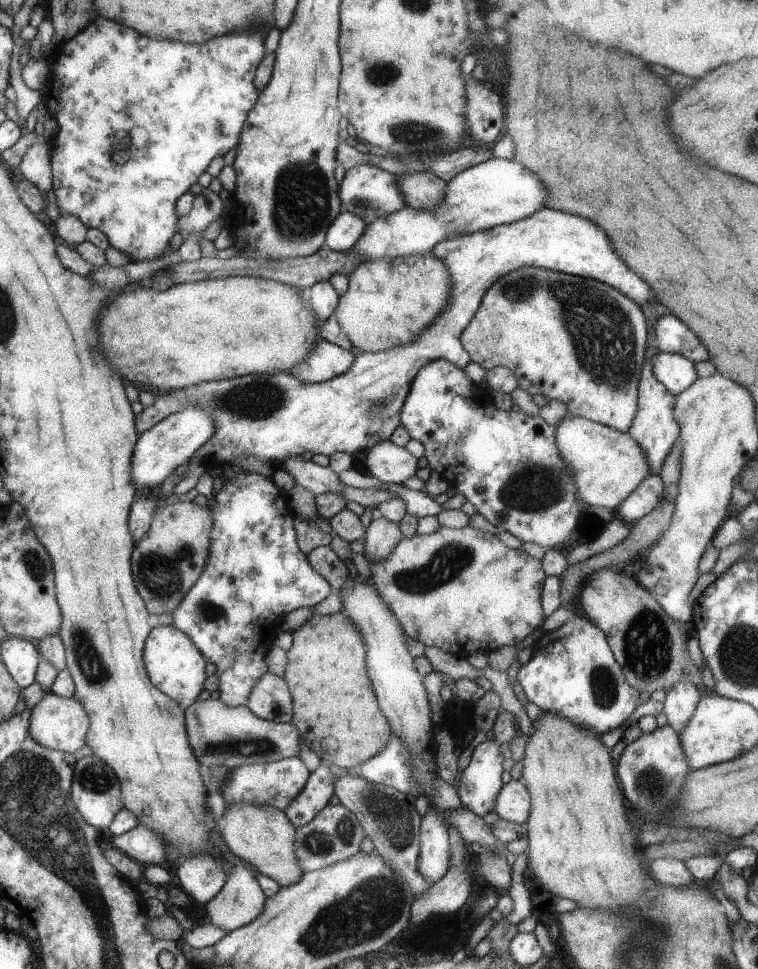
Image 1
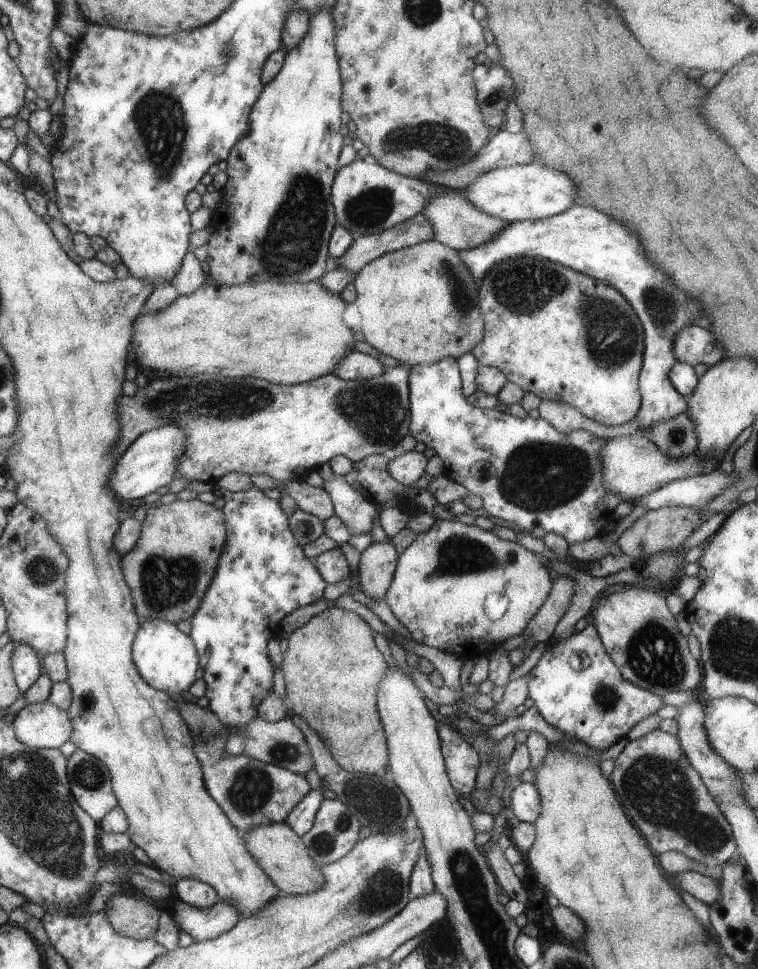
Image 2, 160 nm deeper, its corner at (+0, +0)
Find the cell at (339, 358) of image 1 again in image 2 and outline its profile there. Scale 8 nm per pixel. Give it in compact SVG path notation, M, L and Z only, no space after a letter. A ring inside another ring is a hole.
M352 350L339 363L332 374L347 381L364 382L383 375L385 366L378 358Z

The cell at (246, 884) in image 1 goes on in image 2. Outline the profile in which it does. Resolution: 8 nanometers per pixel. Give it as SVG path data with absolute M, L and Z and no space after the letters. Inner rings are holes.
M180 899L172 902L169 913L179 930L191 935L194 941L209 941L231 931L240 920L239 912L233 905L219 900L207 909L188 906Z

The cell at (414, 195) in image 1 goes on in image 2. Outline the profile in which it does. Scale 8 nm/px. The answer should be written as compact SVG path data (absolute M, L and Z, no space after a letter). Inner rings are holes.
M456 190L440 193L425 207L423 213L431 222L435 239L457 251L486 245L492 238L502 233L509 224L512 224L480 210L473 202L462 196L461 191Z

